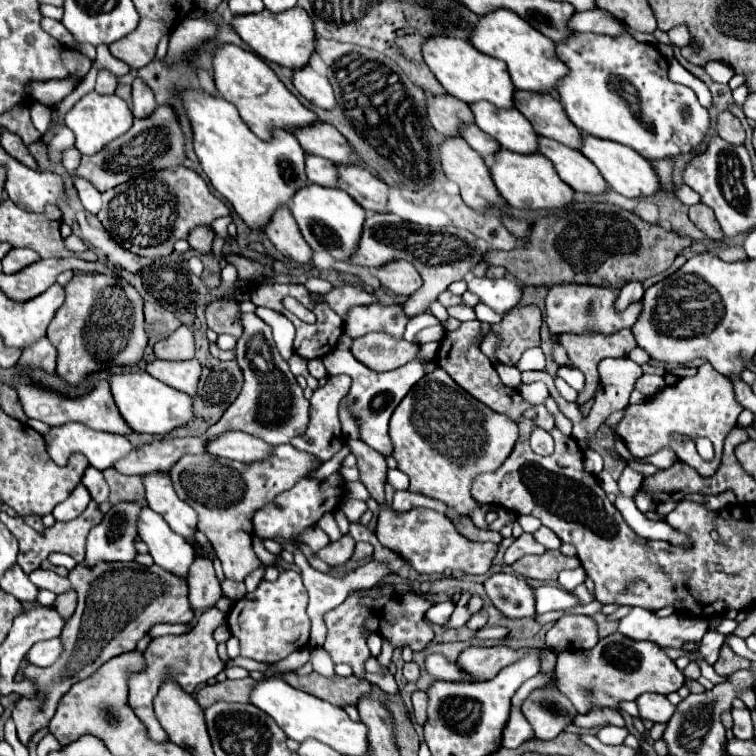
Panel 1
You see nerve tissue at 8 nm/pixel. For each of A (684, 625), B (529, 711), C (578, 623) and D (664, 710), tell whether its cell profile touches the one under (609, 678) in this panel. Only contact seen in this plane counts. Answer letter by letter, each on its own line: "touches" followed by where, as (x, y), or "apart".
A: touches (640, 639)
B: touches (568, 699)
C: touches (580, 649)
D: touches (649, 692)

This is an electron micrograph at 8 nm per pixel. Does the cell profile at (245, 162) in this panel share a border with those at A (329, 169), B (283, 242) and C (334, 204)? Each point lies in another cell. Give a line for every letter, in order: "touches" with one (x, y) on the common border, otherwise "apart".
A: touches (305, 170)
B: touches (273, 215)
C: touches (297, 191)

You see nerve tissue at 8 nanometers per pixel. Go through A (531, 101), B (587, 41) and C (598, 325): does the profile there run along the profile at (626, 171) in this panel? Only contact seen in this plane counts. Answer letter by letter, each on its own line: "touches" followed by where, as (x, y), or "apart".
A: touches (582, 143)
B: touches (619, 143)
C: apart

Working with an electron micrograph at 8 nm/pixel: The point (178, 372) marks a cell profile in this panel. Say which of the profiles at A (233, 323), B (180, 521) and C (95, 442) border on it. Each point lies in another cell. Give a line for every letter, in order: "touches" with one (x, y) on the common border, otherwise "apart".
A: apart
B: apart
C: apart

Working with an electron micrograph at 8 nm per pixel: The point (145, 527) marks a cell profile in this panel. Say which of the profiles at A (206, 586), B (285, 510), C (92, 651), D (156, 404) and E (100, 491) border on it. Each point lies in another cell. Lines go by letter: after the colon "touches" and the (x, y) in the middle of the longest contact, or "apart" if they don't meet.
A: touches (190, 567)
B: apart
C: touches (169, 571)
D: apart
E: apart

